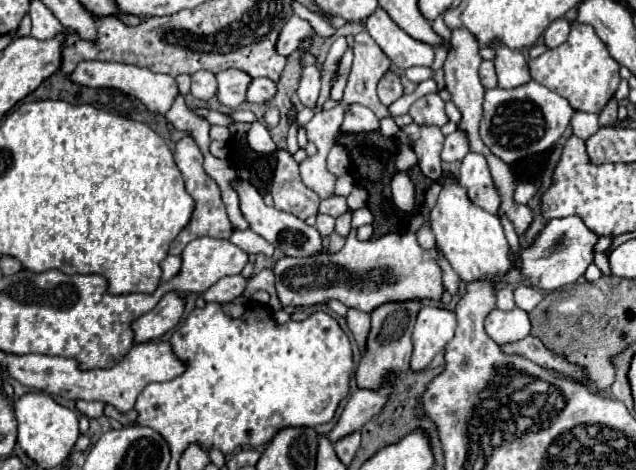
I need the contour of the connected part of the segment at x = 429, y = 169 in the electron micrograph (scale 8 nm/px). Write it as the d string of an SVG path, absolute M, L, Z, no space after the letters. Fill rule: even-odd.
M408 124L400 128L402 132L410 134L414 140L414 152L418 156L418 168L420 172L430 178L438 180L442 176L440 168L440 148L444 144L444 134L436 126L418 126L418 124Z

